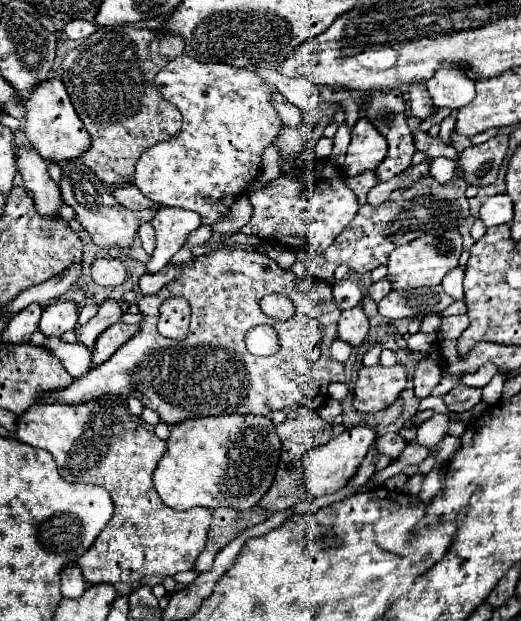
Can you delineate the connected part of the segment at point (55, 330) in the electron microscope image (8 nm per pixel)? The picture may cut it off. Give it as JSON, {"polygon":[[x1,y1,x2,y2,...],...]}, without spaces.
{"polygon":[[55,302,43,310,39,330,45,336,61,336,67,330,73,330,77,324,77,306,73,302]]}

